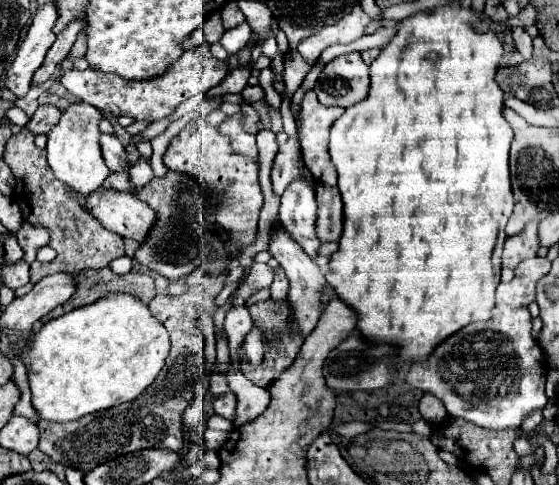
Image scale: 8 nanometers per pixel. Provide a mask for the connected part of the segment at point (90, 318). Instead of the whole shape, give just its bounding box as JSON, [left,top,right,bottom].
[22,293,170,423]

